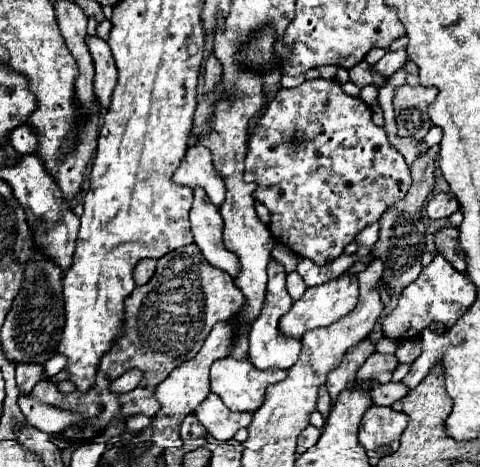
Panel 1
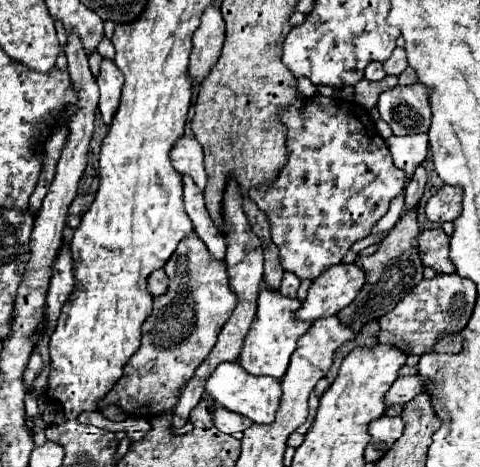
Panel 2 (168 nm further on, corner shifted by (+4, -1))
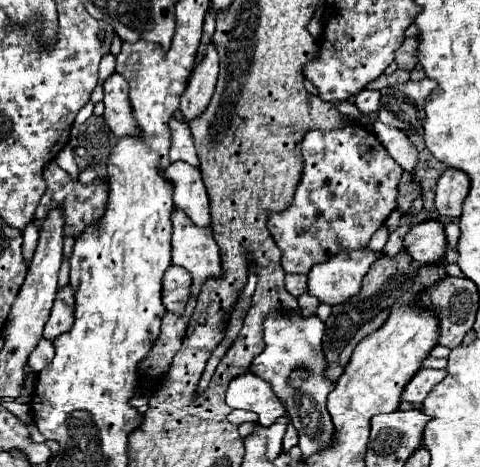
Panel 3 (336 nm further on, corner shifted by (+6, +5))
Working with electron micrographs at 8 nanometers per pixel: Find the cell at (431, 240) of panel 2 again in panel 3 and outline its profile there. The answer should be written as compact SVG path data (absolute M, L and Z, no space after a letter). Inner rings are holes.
M439 220L413 224L409 232L405 234L403 244L417 264L441 262L445 256L445 248L447 248L443 224Z

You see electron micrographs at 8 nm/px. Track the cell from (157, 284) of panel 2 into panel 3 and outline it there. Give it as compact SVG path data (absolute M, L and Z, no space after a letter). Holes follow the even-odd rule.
M169 266L163 278L163 302L165 308L173 314L183 314L191 298L191 274L181 266Z

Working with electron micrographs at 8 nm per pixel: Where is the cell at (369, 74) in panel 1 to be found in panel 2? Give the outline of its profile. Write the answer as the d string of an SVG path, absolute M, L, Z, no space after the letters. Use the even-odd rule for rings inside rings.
M385 76L383 80L379 82L371 82L371 80L359 80L353 88L355 88L355 102L361 104L363 108L371 110L375 104L377 104L377 98L381 92L385 92L387 88L395 86L397 84L397 78L395 76Z

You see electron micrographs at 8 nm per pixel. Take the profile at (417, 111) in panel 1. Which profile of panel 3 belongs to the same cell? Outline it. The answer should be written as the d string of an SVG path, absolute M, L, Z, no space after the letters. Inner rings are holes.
M425 78L419 82L409 80L403 86L381 90L379 120L405 132L421 130L425 118L423 106L435 86L437 86L435 80Z

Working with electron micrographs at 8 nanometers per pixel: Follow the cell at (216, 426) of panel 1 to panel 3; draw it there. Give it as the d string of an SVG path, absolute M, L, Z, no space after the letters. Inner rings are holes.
M233 410L229 416L227 416L227 420L231 422L231 424L243 424L243 422L257 422L257 414L255 412L249 412L249 410Z

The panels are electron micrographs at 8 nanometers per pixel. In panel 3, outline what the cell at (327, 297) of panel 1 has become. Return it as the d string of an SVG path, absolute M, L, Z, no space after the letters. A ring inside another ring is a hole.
M371 248L341 250L339 254L329 258L329 262L321 262L321 264L313 266L313 270L309 272L309 294L319 298L319 302L325 302L325 304L331 304L331 306L349 300L351 296L355 296L359 292L363 276L369 272L371 264L377 258L381 258L381 252L373 252Z

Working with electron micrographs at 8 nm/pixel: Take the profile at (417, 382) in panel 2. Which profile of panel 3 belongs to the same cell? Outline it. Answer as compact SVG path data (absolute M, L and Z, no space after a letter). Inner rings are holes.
M421 368L409 382L409 386L405 386L405 394L401 396L407 402L413 404L421 404L429 392L433 390L435 384L439 384L443 378L447 376L445 370L429 370L429 368Z

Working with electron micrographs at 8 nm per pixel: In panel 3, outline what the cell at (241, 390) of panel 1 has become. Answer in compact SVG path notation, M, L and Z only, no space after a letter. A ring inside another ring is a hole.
M251 372L231 380L227 388L227 404L231 408L257 412L261 426L271 426L279 418L287 416L287 410L271 390L271 384Z

